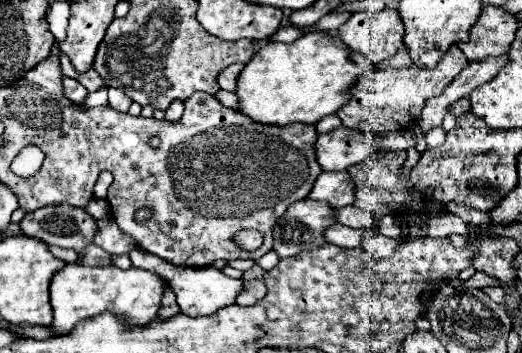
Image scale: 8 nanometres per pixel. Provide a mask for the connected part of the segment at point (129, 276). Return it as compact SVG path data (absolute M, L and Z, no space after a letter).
M67 264L53 276L51 282L51 306L55 312L51 332L53 336L65 334L77 322L95 318L101 312L111 312L125 320L125 324L149 324L161 306L161 296L165 290L165 280L153 272L141 268L119 270L115 266L81 266L81 264Z

